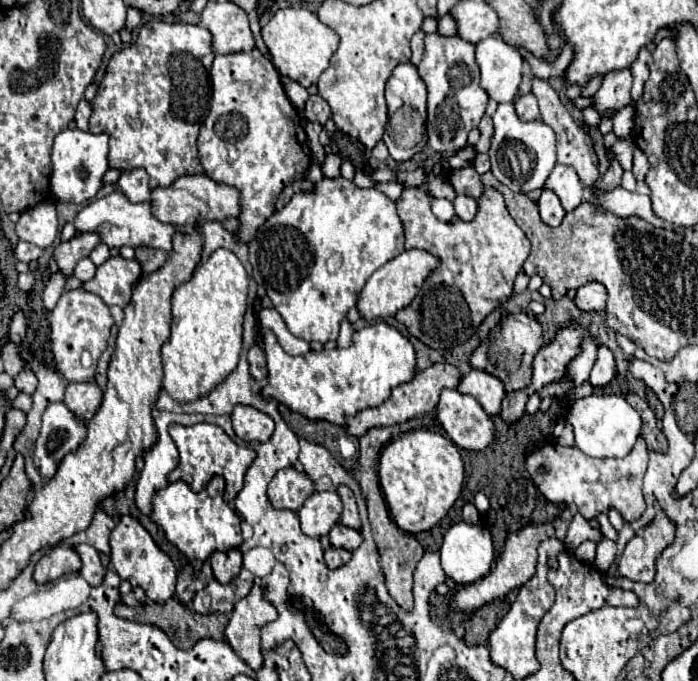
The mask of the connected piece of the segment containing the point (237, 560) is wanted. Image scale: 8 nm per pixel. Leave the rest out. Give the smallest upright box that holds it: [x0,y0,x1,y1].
[210,550,242,584]

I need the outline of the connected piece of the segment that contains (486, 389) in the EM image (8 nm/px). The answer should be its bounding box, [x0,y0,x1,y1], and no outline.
[456,370,506,416]

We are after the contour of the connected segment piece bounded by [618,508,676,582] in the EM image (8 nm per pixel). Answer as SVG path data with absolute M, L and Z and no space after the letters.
M658 508L658 510L656 510L656 518L644 528L642 536L634 536L634 538L628 542L626 550L622 552L620 562L618 562L618 576L630 578L630 580L634 580L634 582L652 582L652 580L654 580L654 574L656 574L656 568L654 568L656 558L658 558L658 554L660 554L668 544L674 542L674 534L676 534L676 524L664 514L662 508Z

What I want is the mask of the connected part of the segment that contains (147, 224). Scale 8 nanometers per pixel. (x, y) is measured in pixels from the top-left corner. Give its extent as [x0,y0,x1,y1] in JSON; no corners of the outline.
[74,192,176,252]

